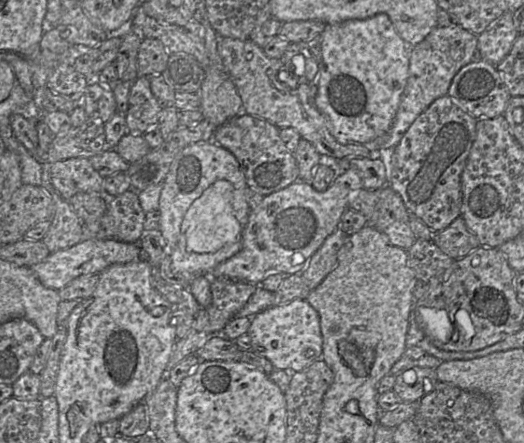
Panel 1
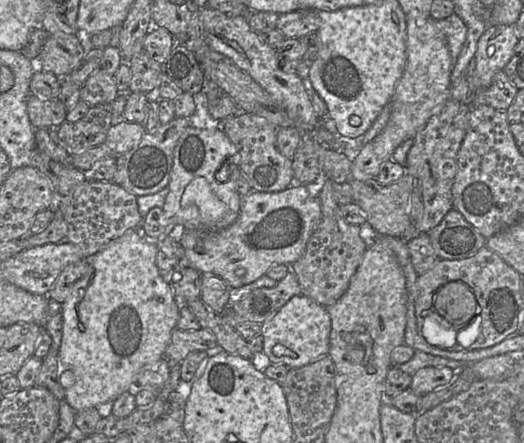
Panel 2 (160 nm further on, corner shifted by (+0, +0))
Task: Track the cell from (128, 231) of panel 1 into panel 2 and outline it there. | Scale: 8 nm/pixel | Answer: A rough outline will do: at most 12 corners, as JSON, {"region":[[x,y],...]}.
{"region":[[86,179],[56,207],[93,257],[142,223],[137,196]]}

